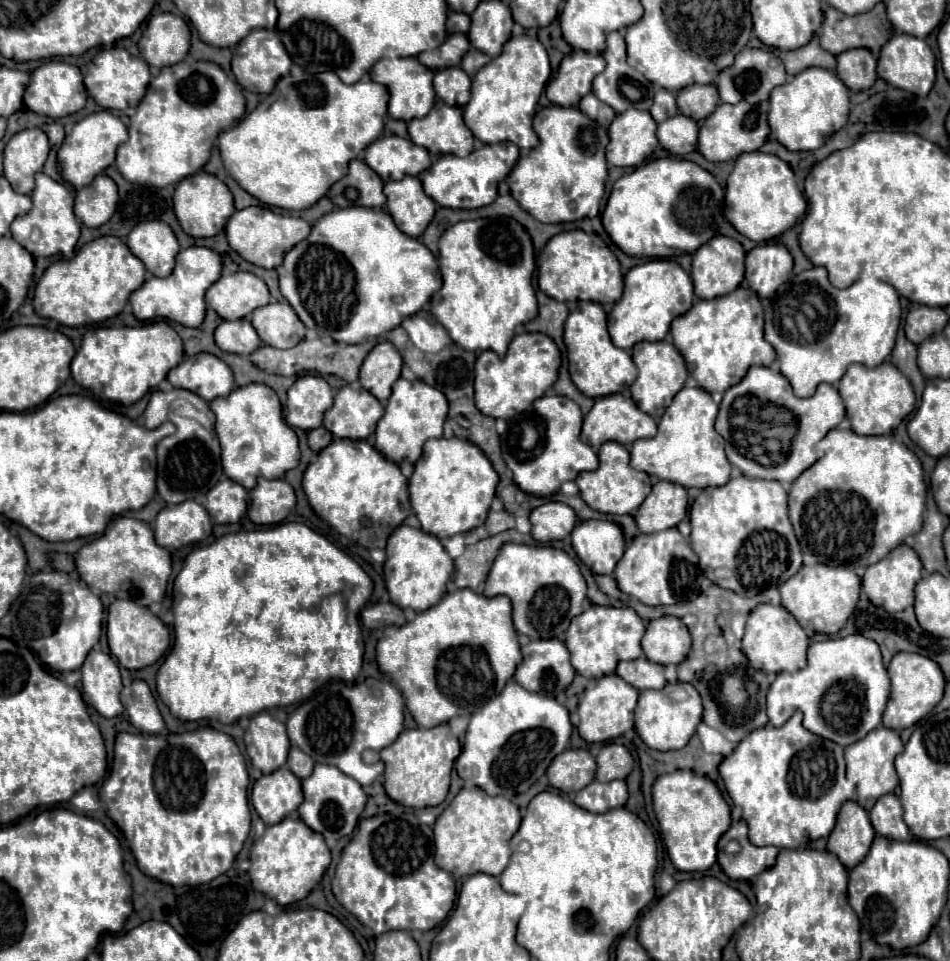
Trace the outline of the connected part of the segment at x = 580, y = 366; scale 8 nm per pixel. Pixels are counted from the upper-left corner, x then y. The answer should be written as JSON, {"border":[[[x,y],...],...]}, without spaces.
{"border":[[[580,302],[578,310],[570,312],[564,324],[564,344],[568,352],[570,378],[582,394],[590,398],[616,394],[636,380],[634,362],[626,350],[612,344],[606,330],[606,312],[598,302]]]}

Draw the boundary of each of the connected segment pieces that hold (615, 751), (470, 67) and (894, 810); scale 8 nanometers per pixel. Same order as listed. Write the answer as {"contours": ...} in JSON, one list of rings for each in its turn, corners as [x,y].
{"contours":[[[[606,744],[600,754],[596,756],[596,780],[610,782],[610,780],[624,780],[632,772],[632,756],[620,744]]],[[[470,48],[468,52],[466,52],[466,56],[462,58],[462,64],[460,64],[460,68],[468,74],[468,76],[474,76],[484,64],[488,64],[490,62],[490,56],[486,56],[484,52],[478,52],[476,48]]],[[[886,794],[878,798],[874,808],[870,810],[870,822],[876,834],[886,836],[890,840],[912,840],[912,832],[908,830],[902,812],[904,810],[896,794]]]]}

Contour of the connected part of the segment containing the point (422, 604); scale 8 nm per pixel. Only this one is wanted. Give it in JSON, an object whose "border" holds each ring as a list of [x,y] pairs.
{"border":[[[402,524],[388,538],[384,580],[390,600],[396,606],[412,608],[416,612],[422,612],[422,608],[430,608],[430,604],[436,604],[446,594],[446,584],[452,576],[452,570],[454,560],[446,554],[444,546],[436,536],[430,536],[420,528],[410,528]]]}

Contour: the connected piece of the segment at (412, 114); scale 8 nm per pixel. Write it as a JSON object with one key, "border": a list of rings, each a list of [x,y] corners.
{"border":[[[382,58],[370,68],[370,78],[388,88],[388,92],[390,92],[388,114],[394,120],[408,122],[412,118],[422,118],[434,106],[434,96],[436,96],[434,88],[432,88],[434,70],[420,64],[418,58]]]}

